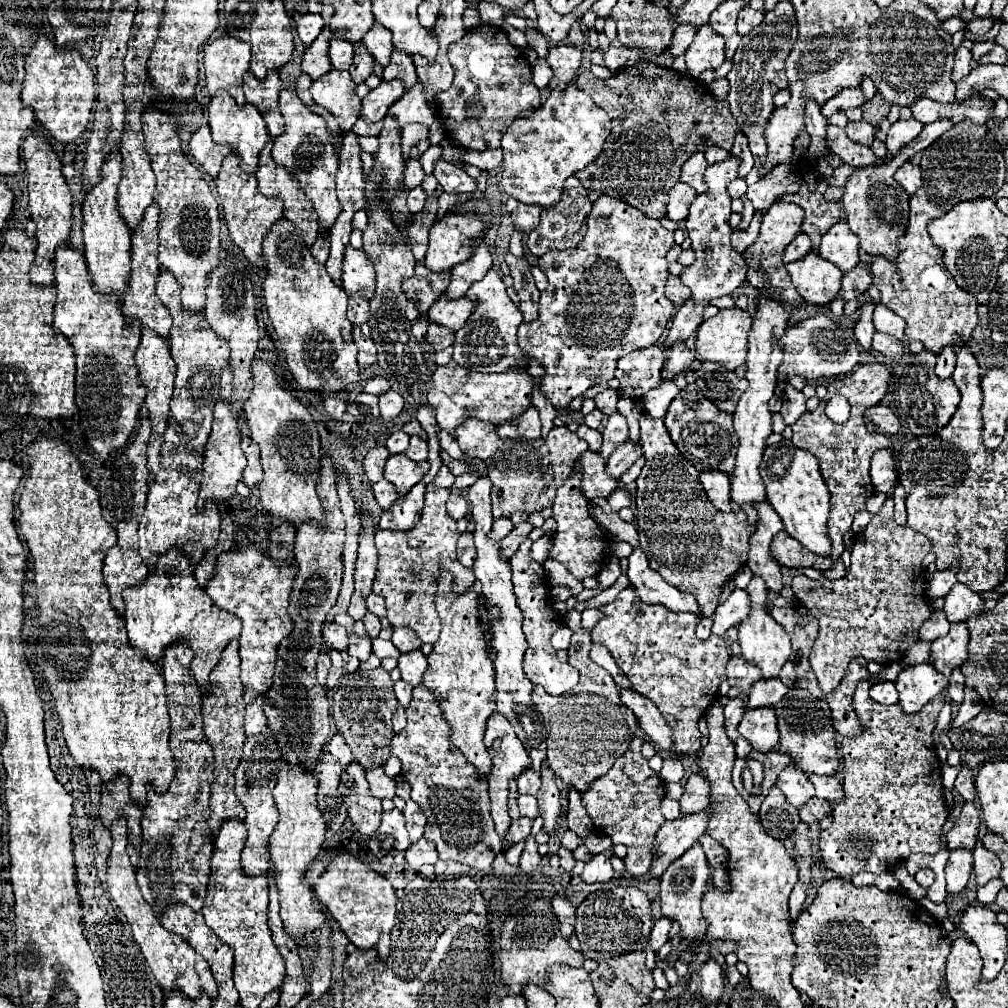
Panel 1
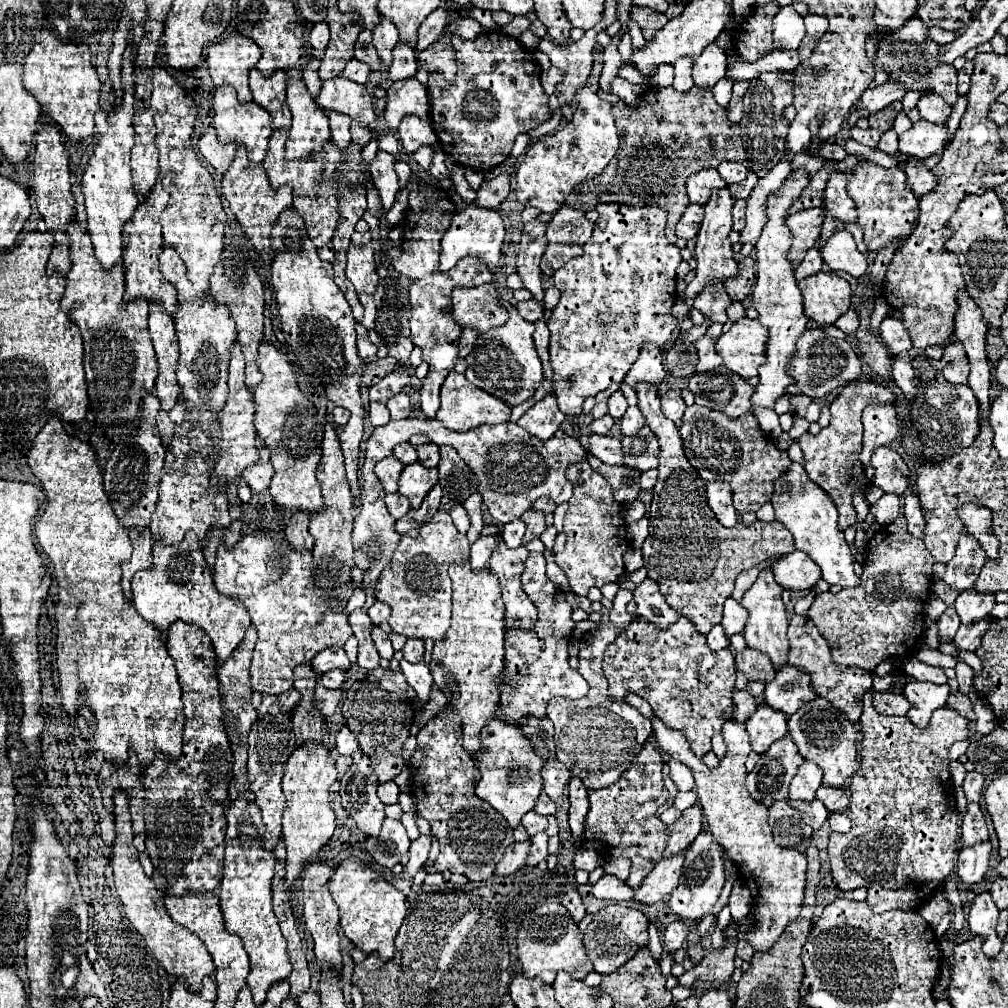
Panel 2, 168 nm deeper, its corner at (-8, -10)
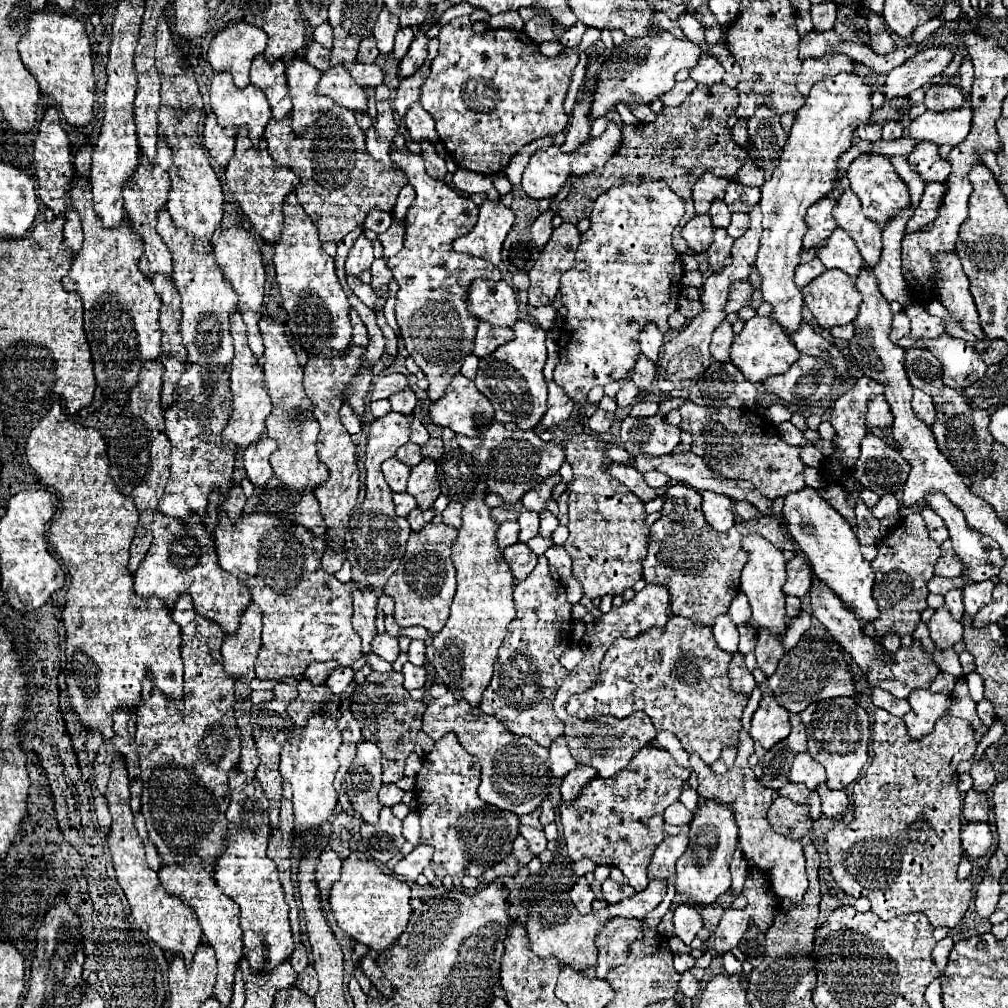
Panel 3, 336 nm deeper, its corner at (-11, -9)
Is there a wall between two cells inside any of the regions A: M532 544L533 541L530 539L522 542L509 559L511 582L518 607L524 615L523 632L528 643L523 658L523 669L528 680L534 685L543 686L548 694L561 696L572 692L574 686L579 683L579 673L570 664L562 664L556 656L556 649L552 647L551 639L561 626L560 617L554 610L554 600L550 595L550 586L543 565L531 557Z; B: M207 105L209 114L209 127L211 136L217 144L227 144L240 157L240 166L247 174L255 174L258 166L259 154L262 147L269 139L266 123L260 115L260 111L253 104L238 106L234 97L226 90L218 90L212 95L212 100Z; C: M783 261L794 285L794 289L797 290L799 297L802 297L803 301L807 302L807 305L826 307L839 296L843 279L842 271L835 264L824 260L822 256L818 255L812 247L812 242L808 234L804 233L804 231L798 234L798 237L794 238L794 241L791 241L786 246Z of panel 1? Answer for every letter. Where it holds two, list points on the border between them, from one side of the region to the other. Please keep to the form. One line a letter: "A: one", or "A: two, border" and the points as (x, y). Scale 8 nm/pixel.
A: one
B: one
C: two, border (813, 250), (799, 259), (786, 265)

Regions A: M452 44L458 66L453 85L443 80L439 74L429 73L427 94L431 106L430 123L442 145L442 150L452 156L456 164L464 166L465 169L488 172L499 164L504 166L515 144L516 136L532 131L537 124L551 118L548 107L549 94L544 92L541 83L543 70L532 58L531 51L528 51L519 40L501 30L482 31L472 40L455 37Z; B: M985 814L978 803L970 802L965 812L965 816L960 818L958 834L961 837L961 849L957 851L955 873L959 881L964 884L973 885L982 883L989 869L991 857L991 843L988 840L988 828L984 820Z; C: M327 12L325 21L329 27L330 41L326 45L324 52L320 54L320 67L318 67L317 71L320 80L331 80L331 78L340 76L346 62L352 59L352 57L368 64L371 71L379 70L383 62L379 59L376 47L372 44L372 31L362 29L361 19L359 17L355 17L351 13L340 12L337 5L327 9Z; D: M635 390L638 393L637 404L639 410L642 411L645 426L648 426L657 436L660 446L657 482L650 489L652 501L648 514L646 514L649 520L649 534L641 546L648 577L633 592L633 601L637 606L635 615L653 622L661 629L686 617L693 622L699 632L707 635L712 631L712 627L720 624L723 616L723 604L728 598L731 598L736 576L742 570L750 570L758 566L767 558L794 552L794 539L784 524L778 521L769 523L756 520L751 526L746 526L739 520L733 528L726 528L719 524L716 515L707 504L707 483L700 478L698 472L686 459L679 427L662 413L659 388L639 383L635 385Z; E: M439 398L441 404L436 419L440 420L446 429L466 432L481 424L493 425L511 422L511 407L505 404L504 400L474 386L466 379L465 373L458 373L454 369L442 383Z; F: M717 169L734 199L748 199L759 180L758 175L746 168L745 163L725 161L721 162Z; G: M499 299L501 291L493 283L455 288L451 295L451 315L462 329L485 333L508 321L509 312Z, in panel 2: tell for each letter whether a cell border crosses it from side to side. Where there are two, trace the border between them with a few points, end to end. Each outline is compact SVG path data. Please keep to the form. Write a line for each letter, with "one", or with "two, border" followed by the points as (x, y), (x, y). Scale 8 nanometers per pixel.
A: one
B: two, border (988, 841), (974, 844), (961, 847)
C: two, border (363, 29), (355, 39), (352, 49), (354, 56)
D: two, border (648, 577), (658, 586), (665, 601), (677, 609), (683, 616)
E: one
F: two, border (749, 170), (740, 181), (727, 184)
G: one

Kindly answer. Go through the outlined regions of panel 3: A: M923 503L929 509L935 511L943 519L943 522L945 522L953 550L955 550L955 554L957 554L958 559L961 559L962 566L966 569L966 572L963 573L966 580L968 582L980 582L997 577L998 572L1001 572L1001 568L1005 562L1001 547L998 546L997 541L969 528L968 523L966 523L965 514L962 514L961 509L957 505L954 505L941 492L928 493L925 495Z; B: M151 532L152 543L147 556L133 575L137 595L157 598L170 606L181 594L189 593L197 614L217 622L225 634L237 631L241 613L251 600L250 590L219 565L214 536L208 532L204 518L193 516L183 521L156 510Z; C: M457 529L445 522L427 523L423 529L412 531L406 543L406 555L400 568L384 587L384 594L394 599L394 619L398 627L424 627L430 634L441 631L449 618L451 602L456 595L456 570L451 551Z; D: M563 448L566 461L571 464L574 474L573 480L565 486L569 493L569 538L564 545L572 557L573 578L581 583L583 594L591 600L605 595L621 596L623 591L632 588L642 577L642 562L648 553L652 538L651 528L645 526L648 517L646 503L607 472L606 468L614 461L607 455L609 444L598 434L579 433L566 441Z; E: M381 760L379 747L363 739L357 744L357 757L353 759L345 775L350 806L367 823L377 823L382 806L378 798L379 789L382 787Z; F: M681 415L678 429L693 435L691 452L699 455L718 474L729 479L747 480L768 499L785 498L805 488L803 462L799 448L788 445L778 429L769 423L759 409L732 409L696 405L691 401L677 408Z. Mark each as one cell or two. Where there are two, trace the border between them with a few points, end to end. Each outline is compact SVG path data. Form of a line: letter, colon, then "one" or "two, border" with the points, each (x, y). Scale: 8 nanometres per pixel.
A: one
B: one
C: one
D: one
E: one
F: one

